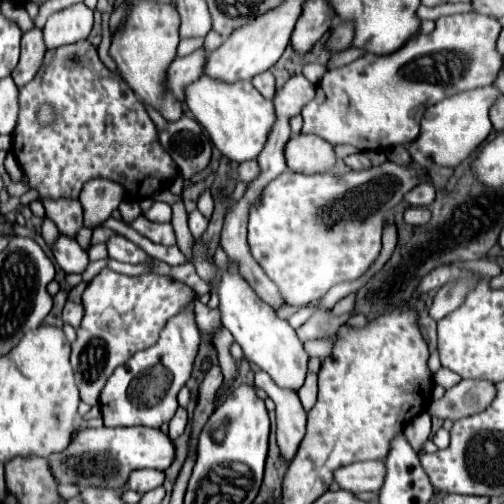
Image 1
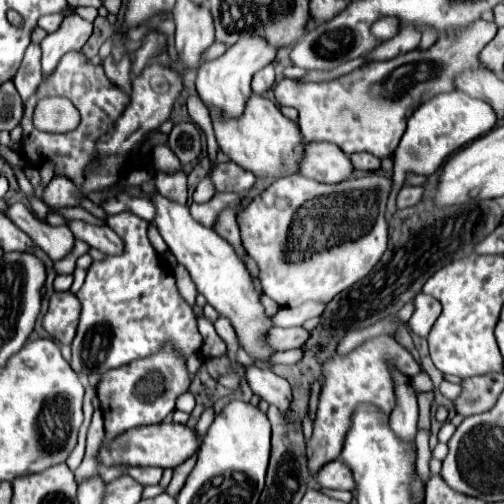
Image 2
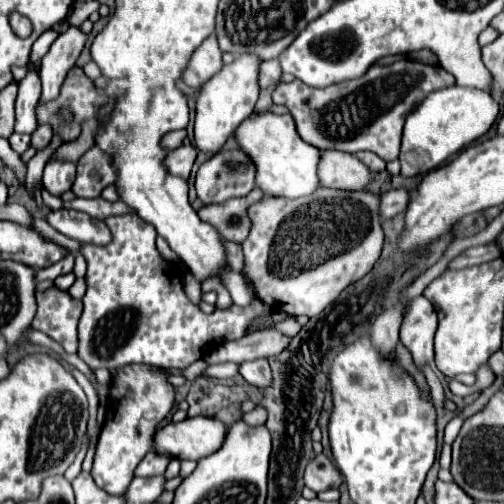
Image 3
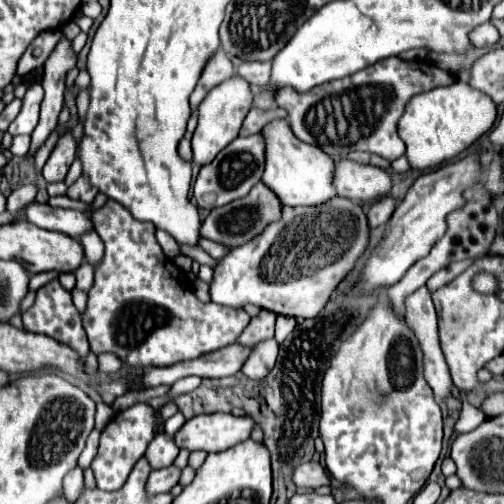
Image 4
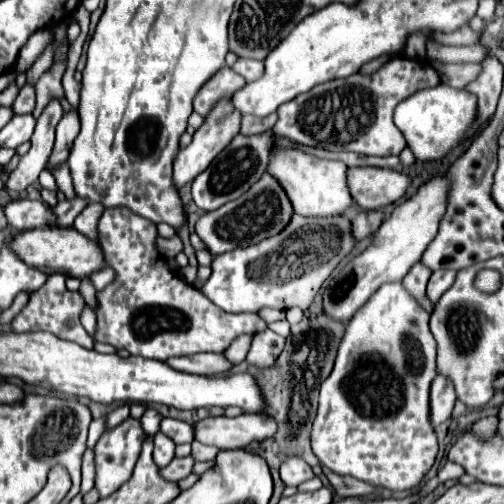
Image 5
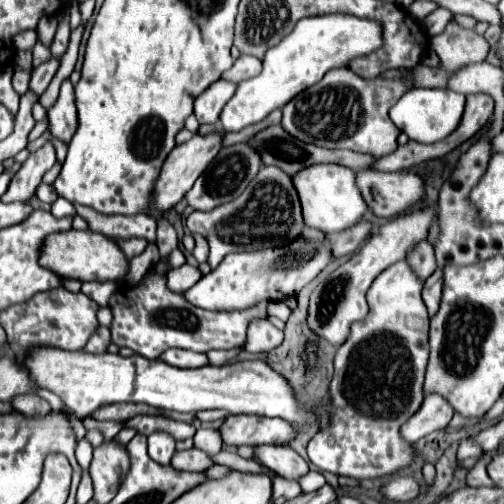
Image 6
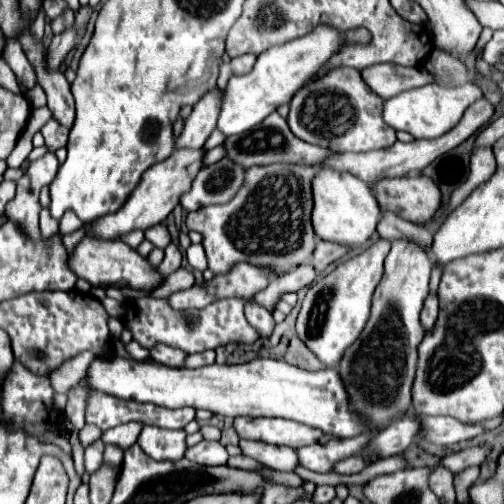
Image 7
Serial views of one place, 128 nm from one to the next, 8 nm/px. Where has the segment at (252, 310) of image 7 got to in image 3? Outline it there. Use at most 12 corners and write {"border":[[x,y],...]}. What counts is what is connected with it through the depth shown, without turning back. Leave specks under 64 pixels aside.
{"border":[[266,358],[240,364],[240,374],[256,388],[272,384]]}

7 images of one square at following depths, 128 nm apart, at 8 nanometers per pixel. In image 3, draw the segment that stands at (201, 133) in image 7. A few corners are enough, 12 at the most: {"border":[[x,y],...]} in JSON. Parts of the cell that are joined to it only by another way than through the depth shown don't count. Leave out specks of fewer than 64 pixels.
{"border":[[208,36],[184,70],[184,84],[200,88],[222,68],[216,36]]}

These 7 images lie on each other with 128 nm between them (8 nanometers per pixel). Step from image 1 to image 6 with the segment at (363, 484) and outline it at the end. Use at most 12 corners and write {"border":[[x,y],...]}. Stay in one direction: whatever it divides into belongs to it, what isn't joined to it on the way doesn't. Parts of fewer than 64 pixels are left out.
{"border":[[258,446],[260,458],[278,476],[300,480],[310,470],[290,446]]}

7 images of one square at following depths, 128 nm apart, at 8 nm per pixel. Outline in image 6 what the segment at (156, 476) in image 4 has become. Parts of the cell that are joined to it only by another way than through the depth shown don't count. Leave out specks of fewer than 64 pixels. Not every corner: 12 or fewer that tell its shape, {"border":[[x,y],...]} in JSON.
{"border":[[176,452],[170,466],[180,472],[202,472],[212,466],[206,452]]}

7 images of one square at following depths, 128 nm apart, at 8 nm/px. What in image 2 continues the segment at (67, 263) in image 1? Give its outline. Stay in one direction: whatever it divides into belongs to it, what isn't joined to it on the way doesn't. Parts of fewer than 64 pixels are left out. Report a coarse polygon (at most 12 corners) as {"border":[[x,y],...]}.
{"border":[[24,204],[6,216],[54,262],[74,248],[68,226],[40,222]]}

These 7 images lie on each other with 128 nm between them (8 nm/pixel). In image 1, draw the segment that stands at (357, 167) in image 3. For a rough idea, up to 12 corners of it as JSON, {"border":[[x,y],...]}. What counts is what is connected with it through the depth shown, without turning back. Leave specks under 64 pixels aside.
{"border":[[294,134],[284,148],[292,172],[320,174],[334,148],[314,134]]}

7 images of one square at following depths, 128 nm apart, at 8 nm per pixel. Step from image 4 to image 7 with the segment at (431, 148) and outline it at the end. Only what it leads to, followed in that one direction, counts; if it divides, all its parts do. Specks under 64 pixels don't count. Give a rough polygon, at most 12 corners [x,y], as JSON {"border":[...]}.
{"border":[[472,84],[406,90],[384,122],[414,138],[452,130],[482,92]]}

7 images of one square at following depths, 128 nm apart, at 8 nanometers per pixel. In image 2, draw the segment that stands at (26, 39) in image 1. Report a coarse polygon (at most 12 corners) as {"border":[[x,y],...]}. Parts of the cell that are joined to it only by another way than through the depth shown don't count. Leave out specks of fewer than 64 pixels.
{"border":[[30,42],[12,78],[22,100],[42,82],[40,44]]}

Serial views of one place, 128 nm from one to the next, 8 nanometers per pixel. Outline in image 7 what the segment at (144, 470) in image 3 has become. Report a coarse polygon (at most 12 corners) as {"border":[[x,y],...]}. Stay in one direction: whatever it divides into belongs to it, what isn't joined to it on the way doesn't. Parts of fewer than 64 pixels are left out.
{"border":[[146,426],[138,444],[154,460],[180,460],[184,430]]}

